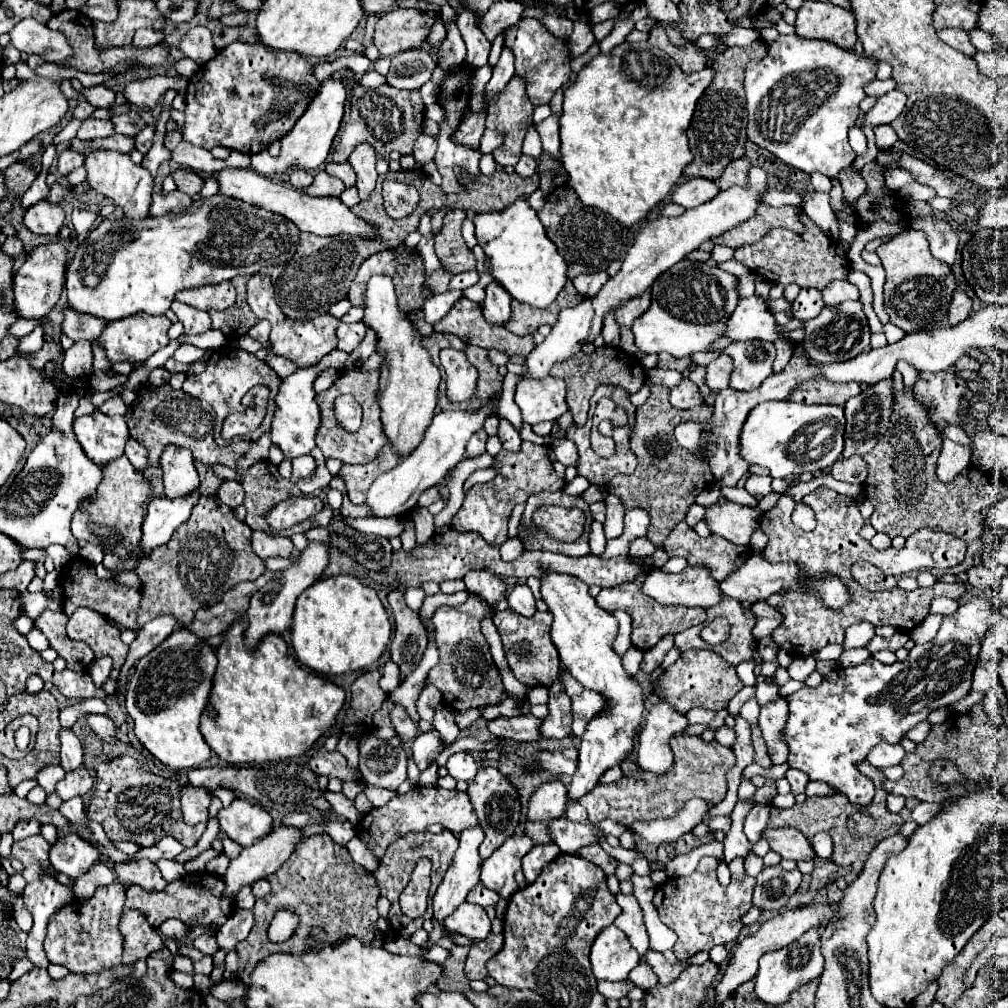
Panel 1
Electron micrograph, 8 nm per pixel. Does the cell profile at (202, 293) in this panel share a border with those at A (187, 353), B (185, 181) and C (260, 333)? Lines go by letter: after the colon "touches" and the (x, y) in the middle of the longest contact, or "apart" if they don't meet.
A: apart
B: apart
C: apart

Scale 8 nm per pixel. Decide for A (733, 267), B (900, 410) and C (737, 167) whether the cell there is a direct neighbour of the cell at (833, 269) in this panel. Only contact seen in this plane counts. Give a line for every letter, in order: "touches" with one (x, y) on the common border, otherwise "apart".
A: touches (744, 265)
B: apart
C: apart

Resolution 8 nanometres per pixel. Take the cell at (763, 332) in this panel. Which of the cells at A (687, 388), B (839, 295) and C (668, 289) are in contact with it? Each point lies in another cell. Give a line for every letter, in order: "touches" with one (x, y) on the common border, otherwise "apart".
A: apart
B: apart
C: touches (729, 315)

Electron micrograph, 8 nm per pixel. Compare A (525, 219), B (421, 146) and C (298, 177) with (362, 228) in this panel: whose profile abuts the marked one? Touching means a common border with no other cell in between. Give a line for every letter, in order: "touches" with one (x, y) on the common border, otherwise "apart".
A: apart
B: apart
C: touches (292, 185)

